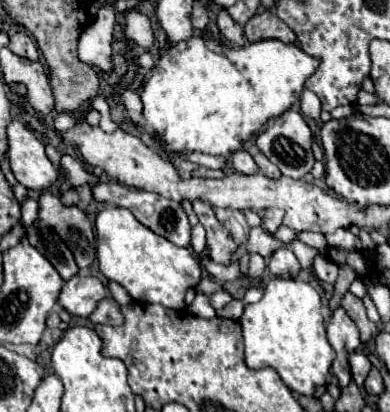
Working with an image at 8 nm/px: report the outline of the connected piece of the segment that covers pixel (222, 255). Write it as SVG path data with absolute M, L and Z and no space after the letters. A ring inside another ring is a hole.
M194 201L192 203L194 213L198 215L200 223L206 229L206 247L210 257L216 263L222 265L230 265L230 255L232 251L236 251L236 243L230 235L230 231L214 217L214 209L202 201Z

